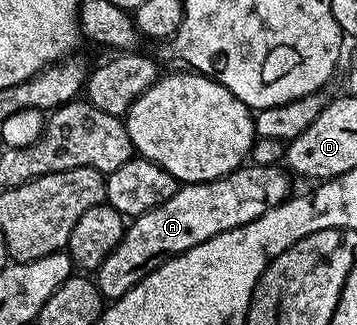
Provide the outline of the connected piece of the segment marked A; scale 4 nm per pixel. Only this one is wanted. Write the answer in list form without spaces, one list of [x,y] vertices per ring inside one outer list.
[[[246,163],[214,181],[182,184],[167,203],[159,203],[159,207],[148,209],[126,224],[119,243],[95,270],[97,290],[105,299],[122,297],[132,285],[140,283],[170,257],[177,257],[223,231],[259,219],[276,205],[289,200],[289,180],[290,174],[281,165]]]

